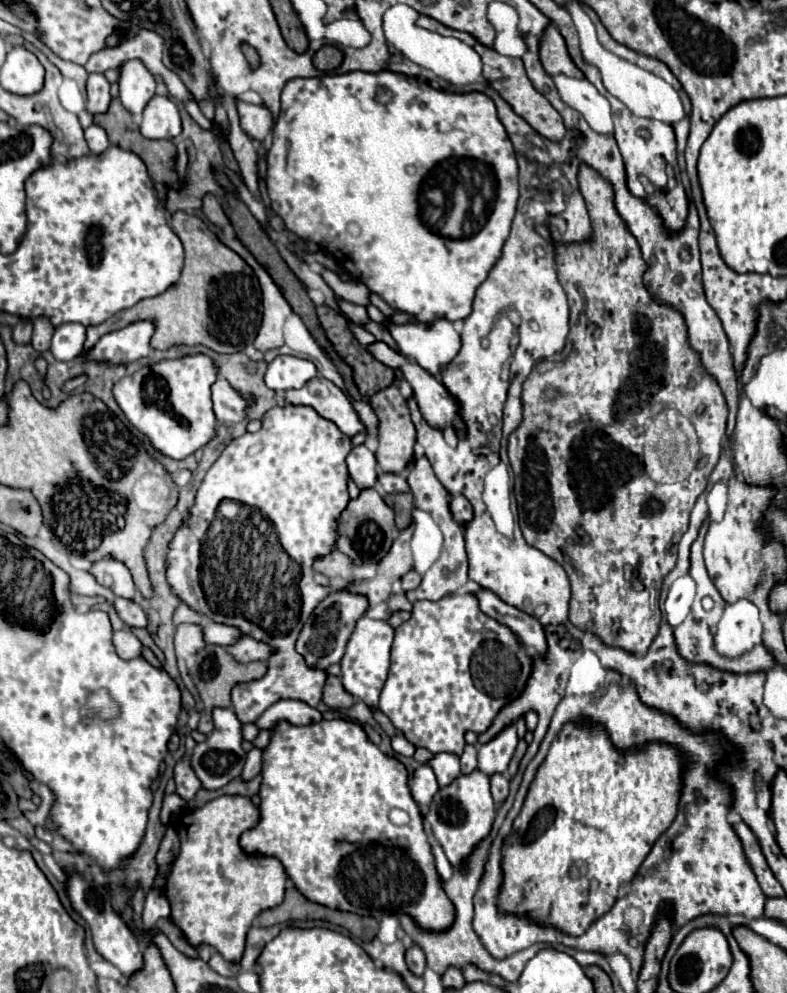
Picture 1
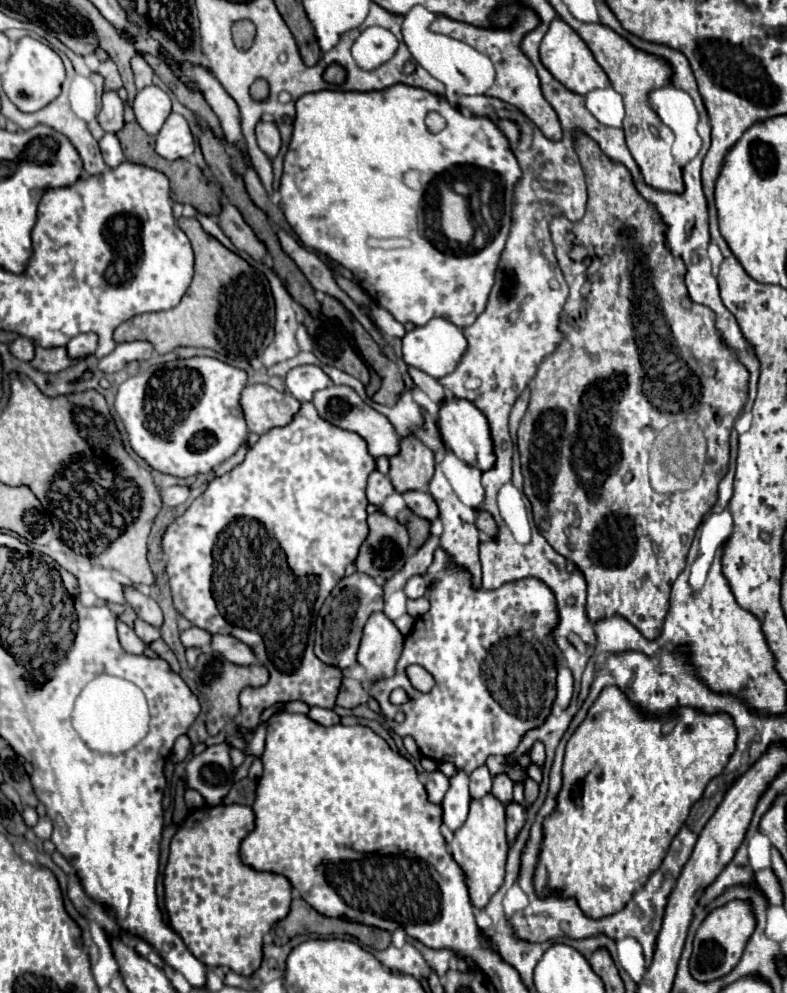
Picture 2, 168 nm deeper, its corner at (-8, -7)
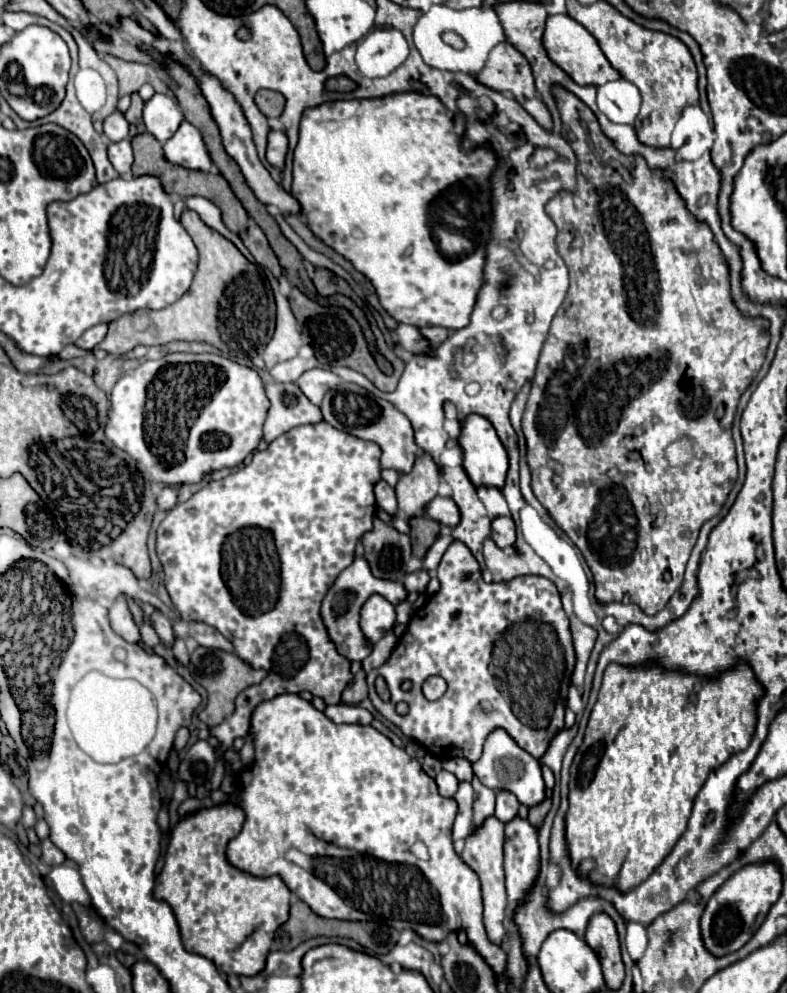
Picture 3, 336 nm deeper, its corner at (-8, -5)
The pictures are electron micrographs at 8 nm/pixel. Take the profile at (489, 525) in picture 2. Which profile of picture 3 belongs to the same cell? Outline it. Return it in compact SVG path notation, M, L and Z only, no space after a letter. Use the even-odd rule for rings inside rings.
M498 516L492 520L492 534L490 538L500 546L500 548L510 548L514 546L516 540L516 530L514 530L514 522L508 516Z

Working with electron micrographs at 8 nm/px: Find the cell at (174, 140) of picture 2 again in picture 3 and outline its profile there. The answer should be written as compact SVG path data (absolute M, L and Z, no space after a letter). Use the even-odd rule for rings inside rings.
M182 120L174 136L164 142L164 156L172 164L178 164L190 170L206 172L212 166L212 160L208 156L208 150L202 142L200 132L186 120Z

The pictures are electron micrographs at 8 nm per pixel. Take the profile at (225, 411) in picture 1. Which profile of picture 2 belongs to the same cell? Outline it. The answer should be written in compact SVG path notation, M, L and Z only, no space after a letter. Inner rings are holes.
M268 384L248 386L242 392L240 402L248 430L256 434L290 424L300 410L300 402L290 392L278 392Z

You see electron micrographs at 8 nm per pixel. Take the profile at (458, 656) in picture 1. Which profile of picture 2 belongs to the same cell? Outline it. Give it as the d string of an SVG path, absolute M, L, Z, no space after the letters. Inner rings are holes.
M442 548L434 552L434 562L426 576L428 582L432 582L426 594L430 610L416 618L410 634L406 636L394 676L380 678L366 688L380 704L382 716L398 736L412 736L426 758L432 758L438 764L454 762L460 770L470 774L478 766L486 764L486 758L492 754L512 754L524 738L524 732L544 724L552 712L552 704L556 700L556 644L552 638L552 632L558 626L556 596L538 578L508 582L496 590L472 588L472 574L466 568L460 568ZM524 616L530 616L528 624L522 622ZM410 664L418 664L434 676L436 684L430 692L418 692L410 684L406 676L406 668ZM394 688L404 688L412 700L402 706L394 706L390 702L390 692ZM400 710L406 714L402 724L394 722L394 714Z

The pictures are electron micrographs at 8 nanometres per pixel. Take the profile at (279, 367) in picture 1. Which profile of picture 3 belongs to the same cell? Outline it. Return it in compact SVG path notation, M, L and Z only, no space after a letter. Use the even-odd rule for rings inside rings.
M312 368L306 370L298 380L298 388L304 392L304 396L312 402L312 404L320 404L322 396L332 390L332 386L336 386L340 382L340 378L324 368Z

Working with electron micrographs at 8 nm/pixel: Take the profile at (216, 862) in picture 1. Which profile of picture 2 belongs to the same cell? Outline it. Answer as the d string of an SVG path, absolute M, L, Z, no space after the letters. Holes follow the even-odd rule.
M230 804L230 806L202 806L194 812L188 814L188 818L184 820L184 824L178 828L178 832L174 834L172 842L170 842L170 856L168 856L168 864L164 870L164 906L168 910L168 918L170 918L170 926L180 934L180 938L184 940L184 944L188 946L188 950L202 960L206 966L226 966L236 974L242 976L252 976L260 964L262 964L262 938L264 934L282 918L286 918L286 914L290 912L290 900L292 900L292 886L288 882L288 878L280 876L280 874L272 874L272 872L256 872L250 866L246 866L240 856L238 856L238 848L240 842L246 838L246 834L250 834L254 830L254 812L250 806L240 806L240 804Z

